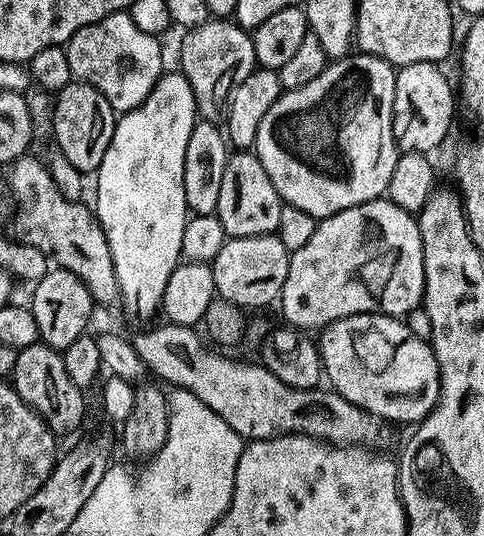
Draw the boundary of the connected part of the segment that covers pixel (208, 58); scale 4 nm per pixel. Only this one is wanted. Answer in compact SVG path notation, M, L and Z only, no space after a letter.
M209 17L202 25L187 28L183 35L178 70L186 77L186 81L190 81L199 118L204 121L223 120L228 98L258 66L252 36L239 23L224 17Z

